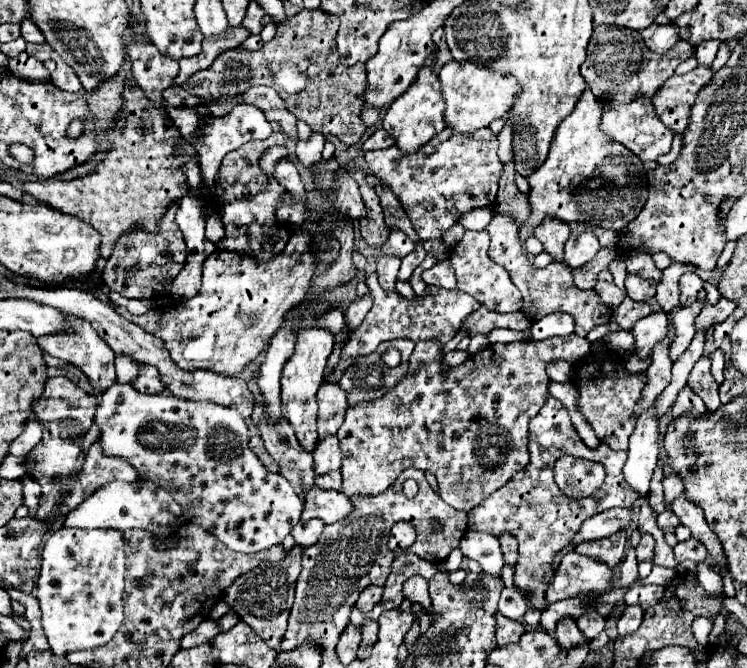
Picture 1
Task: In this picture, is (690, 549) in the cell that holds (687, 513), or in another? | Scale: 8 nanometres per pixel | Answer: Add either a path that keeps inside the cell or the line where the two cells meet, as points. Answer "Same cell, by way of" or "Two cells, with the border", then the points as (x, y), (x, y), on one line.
Two cells, with the border (692, 537), (695, 540), (699, 540), (701, 544), (705, 545), (709, 559)

